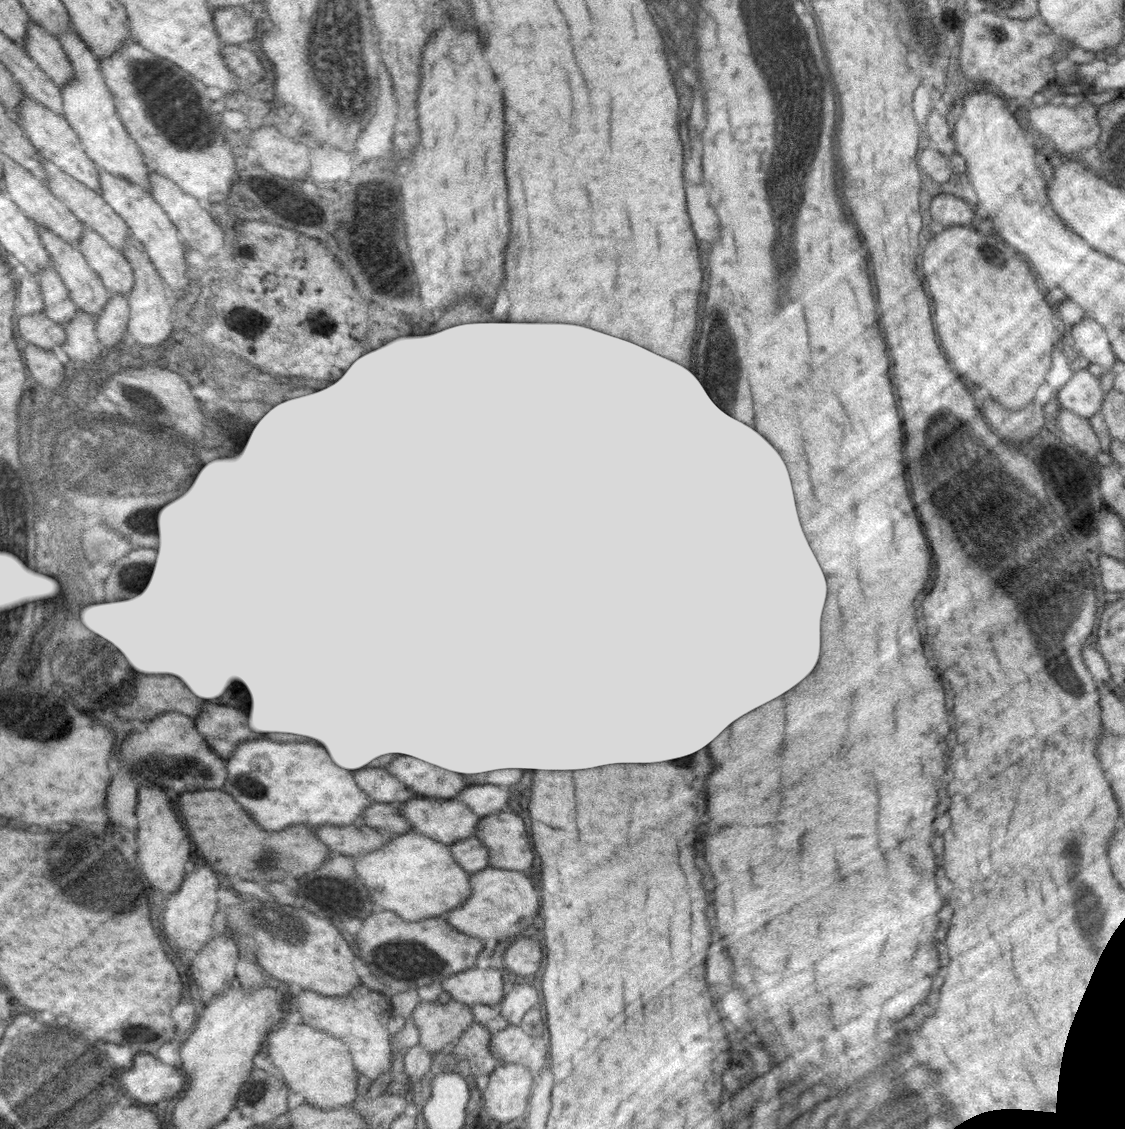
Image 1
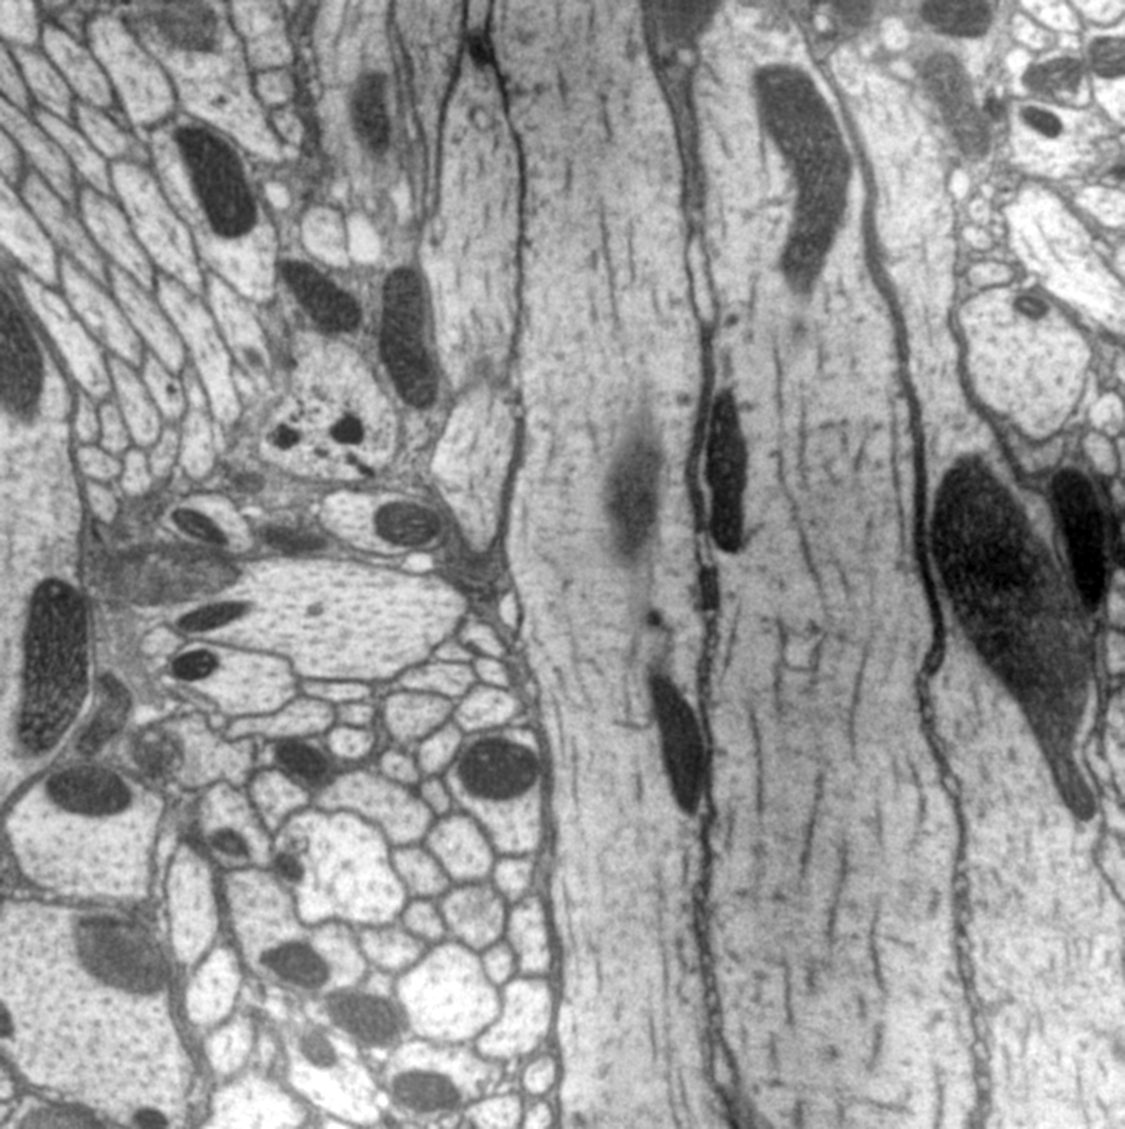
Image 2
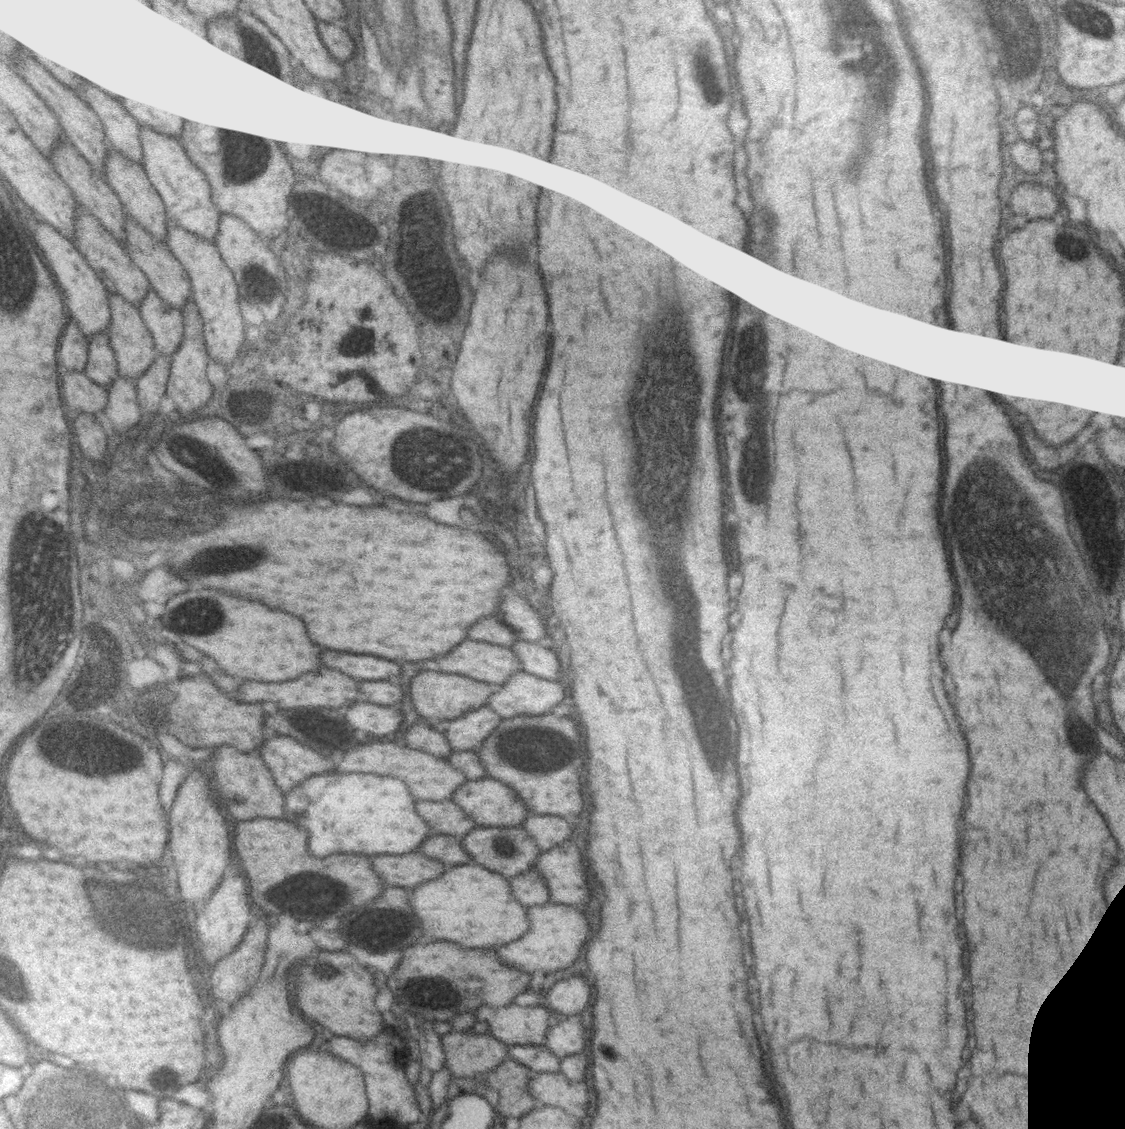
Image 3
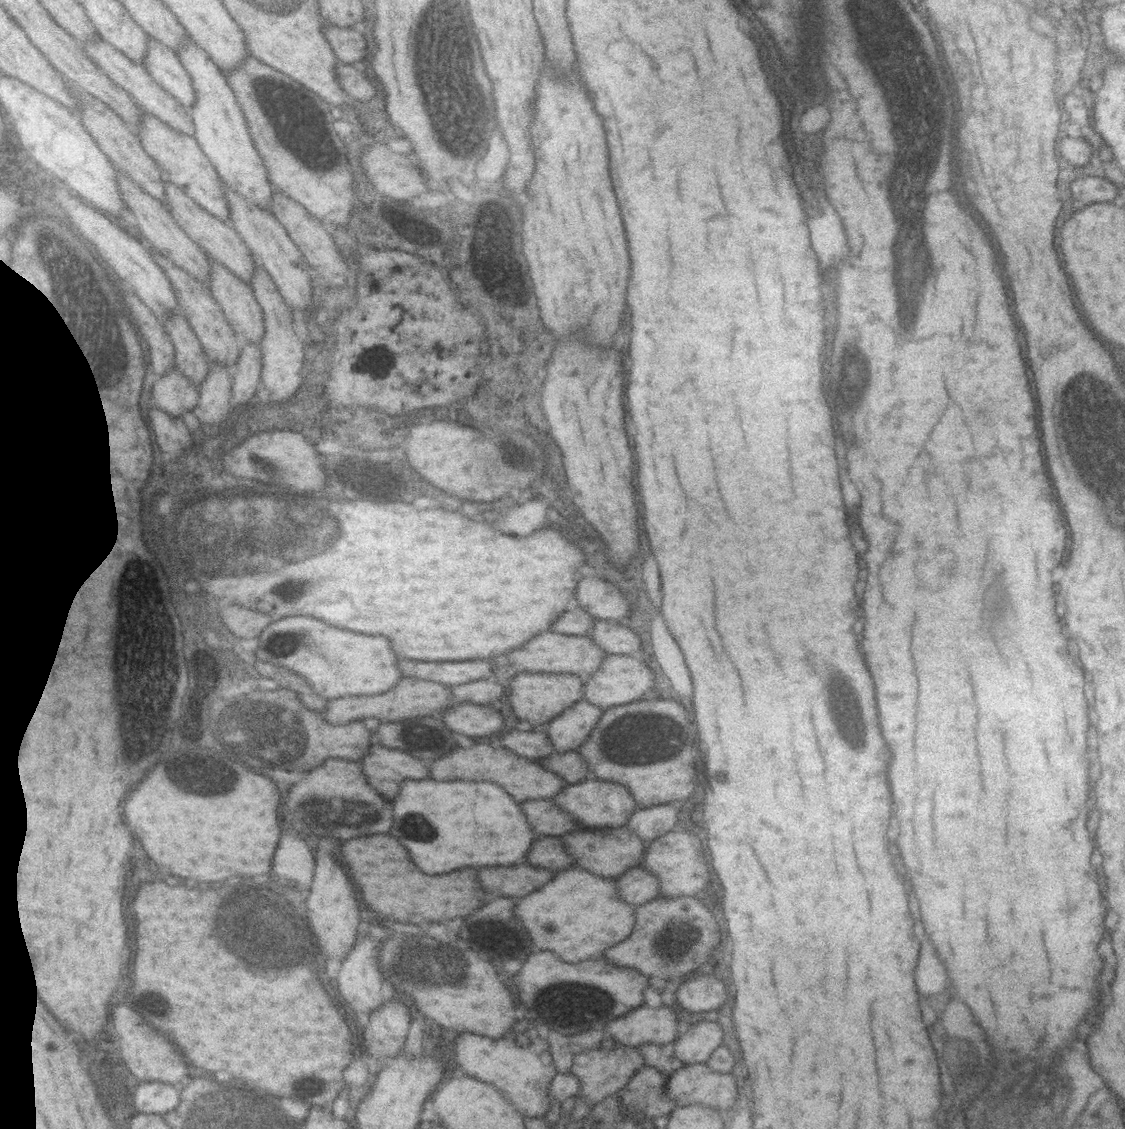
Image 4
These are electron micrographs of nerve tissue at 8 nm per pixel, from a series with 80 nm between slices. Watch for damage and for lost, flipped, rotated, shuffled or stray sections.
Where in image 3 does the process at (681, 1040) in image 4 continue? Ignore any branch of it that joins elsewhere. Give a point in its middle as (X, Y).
(567, 1038)

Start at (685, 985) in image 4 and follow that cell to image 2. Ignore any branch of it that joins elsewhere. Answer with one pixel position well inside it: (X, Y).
(538, 1077)

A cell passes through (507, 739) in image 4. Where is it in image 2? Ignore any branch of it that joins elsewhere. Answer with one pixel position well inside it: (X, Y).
(397, 766)

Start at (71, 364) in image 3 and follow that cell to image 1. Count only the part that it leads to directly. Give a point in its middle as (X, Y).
(30, 302)

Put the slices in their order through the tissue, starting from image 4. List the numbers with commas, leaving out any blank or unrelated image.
4, 1, 2, 3

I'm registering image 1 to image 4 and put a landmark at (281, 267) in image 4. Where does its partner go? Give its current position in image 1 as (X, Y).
(147, 226)

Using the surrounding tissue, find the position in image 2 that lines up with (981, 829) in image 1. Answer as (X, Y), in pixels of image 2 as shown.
(1003, 953)

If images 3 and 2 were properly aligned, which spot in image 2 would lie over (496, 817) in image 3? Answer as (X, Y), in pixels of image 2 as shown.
(475, 865)

